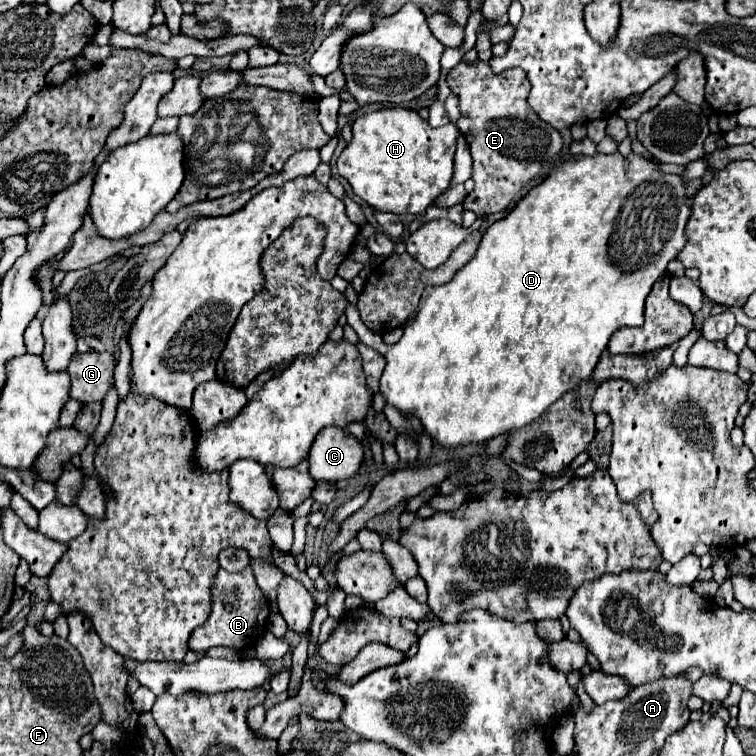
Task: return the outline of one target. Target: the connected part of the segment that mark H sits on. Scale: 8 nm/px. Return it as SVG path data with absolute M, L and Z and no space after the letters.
M377 110L353 122L353 140L339 154L337 168L353 192L371 208L417 216L449 188L459 136L455 124L431 128L415 110Z

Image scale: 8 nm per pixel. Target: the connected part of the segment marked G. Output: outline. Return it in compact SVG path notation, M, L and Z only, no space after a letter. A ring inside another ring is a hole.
M87 352L73 354L67 368L71 376L69 396L77 402L101 402L107 390L113 386L115 360L109 352Z

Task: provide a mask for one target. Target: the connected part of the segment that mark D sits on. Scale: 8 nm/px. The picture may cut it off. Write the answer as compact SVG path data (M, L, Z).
M619 152L595 154L595 156L575 156L573 160L559 164L545 178L545 182L535 186L525 198L521 198L519 204L503 220L497 220L495 224L491 224L485 230L473 260L469 260L469 264L465 264L465 268L461 268L461 272L457 272L449 284L443 284L437 288L425 288L425 292L421 294L419 310L417 310L415 318L411 318L403 326L403 336L397 344L385 344L379 334L369 332L361 324L357 306L351 302L347 304L347 310L345 310L347 322L353 326L353 330L357 332L361 342L365 342L367 346L371 346L373 350L377 350L379 354L385 356L387 366L385 366L381 382L379 382L379 392L383 394L383 398L389 406L393 406L401 414L411 412L415 418L419 418L423 432L443 448L457 448L457 446L473 444L473 442L487 442L499 434L505 434L505 432L523 428L525 424L531 424L553 402L557 402L563 394L575 392L579 388L579 384L591 376L601 352L607 348L611 334L623 326L641 326L643 324L643 304L645 304L647 294L651 292L651 286L665 272L667 264L685 246L683 230L685 230L689 212L691 212L691 208L689 208L687 196L685 196L685 182L681 178L673 178L673 174L663 174L661 170L655 168L653 162L649 162L637 154L629 154L627 158L623 158Z

